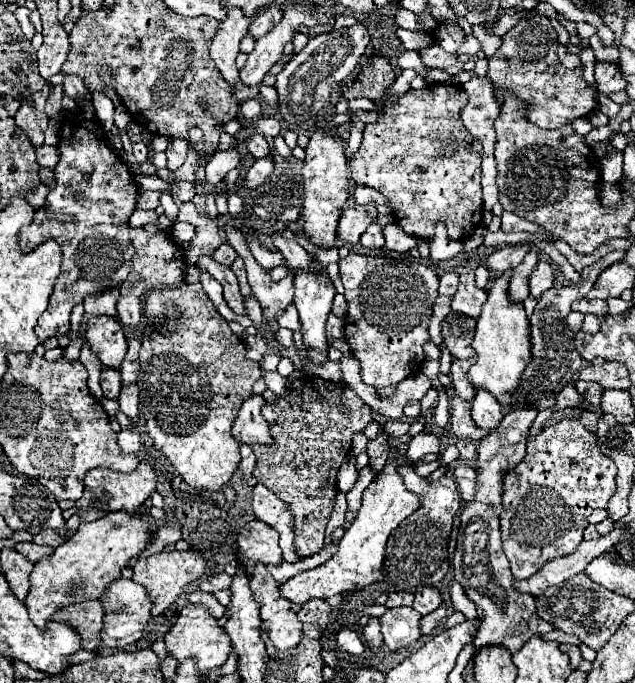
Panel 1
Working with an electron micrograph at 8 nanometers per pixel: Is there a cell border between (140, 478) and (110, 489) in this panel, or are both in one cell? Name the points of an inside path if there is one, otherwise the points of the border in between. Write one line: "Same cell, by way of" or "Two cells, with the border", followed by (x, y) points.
Same cell, by way of (115, 487)

